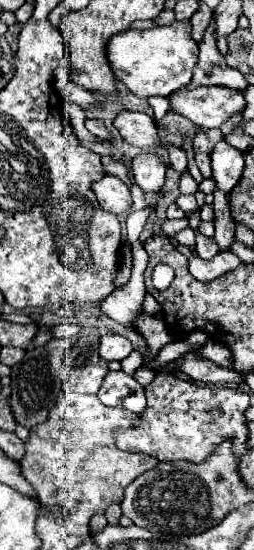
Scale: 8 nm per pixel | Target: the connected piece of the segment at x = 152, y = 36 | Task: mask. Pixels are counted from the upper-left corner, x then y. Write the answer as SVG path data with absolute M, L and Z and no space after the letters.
M174 22L150 30L126 30L110 36L106 44L106 60L114 76L140 98L170 96L192 80L192 70L198 64L198 44L190 38L190 22Z

